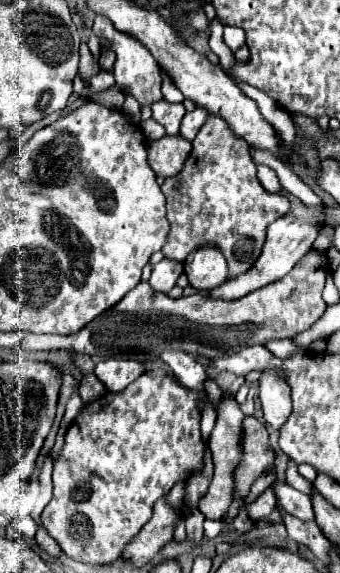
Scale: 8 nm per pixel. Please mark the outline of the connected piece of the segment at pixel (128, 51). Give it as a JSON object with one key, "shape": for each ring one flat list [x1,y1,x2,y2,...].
{"shape":[[96,16,94,26,92,26,92,32,98,38,106,38,110,42,112,50,116,52,114,76,116,76,116,86,118,88,122,88,124,92,130,92,140,104,152,104,156,100,162,100,162,94,160,94,160,82,162,82,160,66,154,60,152,52,142,42,138,42,134,36,130,36,126,32,116,30,114,24,112,24,112,20,106,18,106,16]]}

